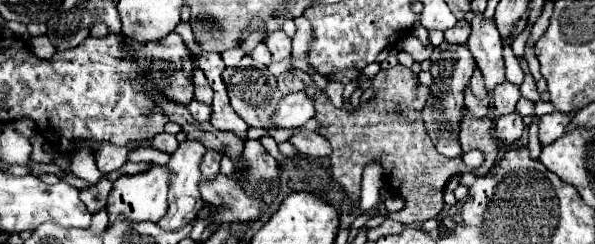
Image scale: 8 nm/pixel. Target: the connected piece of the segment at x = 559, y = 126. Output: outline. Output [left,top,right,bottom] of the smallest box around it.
[538,111,574,147]

